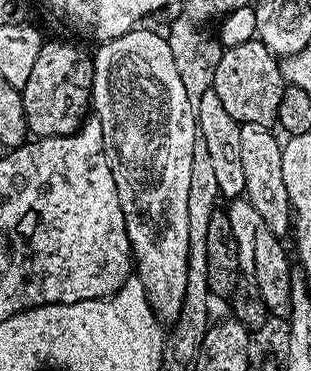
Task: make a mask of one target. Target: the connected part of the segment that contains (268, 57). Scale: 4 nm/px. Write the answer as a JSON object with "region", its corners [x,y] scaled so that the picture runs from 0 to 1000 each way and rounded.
{"region":[[[814,105],[711,140],[682,240],[714,275],[714,288],[727,288],[727,299],[740,299],[740,310],[775,337],[842,332],[875,342],[891,334],[894,278],[907,278],[916,226],[900,164],[836,108]]]}

